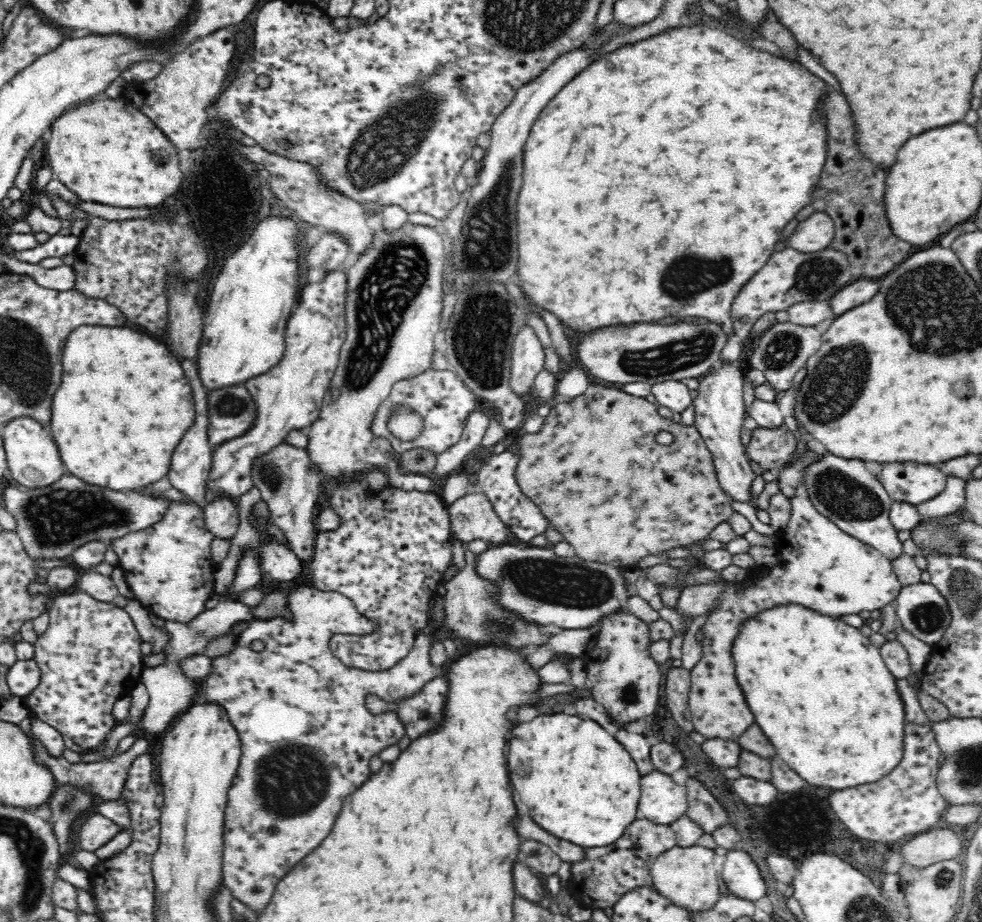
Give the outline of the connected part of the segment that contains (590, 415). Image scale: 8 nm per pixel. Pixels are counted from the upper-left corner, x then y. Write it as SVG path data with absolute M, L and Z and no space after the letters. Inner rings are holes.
M590 383L588 390L580 396L574 397L571 403L558 401L556 407L550 410L547 419L544 420L544 428L540 434L526 434L518 440L518 448L522 453L522 460L516 468L518 485L526 496L542 509L544 515L550 519L552 528L564 535L565 540L572 544L574 554L584 560L598 561L611 564L620 569L636 568L636 563L647 554L660 554L670 548L678 548L696 542L709 536L712 529L719 523L726 522L734 512L729 504L728 494L721 487L715 470L713 456L705 445L704 439L694 426L682 426L672 423L668 419L662 419L657 413L657 405L650 398L640 398L628 395L618 389L602 387L600 383ZM662 432L673 435L670 444L662 444L656 441L656 436Z

